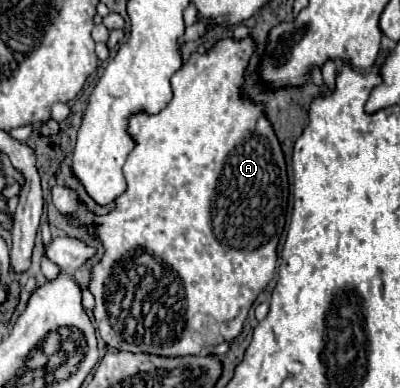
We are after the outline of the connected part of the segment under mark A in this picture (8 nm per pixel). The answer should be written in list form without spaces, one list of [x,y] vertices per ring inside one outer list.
[[[251,35],[245,39],[233,39],[233,37],[221,39],[211,49],[207,49],[205,53],[191,53],[189,59],[183,63],[183,67],[171,77],[173,99],[169,101],[169,105],[155,115],[141,111],[129,119],[129,135],[135,141],[135,147],[129,153],[127,163],[123,167],[127,191],[117,197],[117,205],[113,211],[109,211],[107,215],[95,215],[87,209],[87,205],[83,201],[79,201],[77,191],[73,191],[69,187],[61,187],[61,185],[55,185],[51,190],[52,201],[55,203],[55,207],[59,209],[59,213],[63,213],[71,225],[77,225],[77,227],[89,225],[91,231],[97,235],[97,239],[105,247],[103,257],[91,269],[89,291],[95,297],[93,317],[95,317],[99,335],[107,343],[107,347],[111,347],[111,349],[131,351],[131,353],[169,355],[169,357],[173,357],[173,355],[199,355],[205,345],[217,345],[221,341],[231,341],[241,333],[243,323],[247,319],[247,313],[253,307],[257,295],[273,279],[273,273],[277,267],[277,243],[279,243],[277,229],[283,229],[283,225],[285,225],[289,183],[287,183],[285,157],[283,157],[279,139],[273,131],[273,125],[265,115],[265,105],[255,103],[253,99],[243,95],[245,71],[247,71],[247,65],[249,65],[249,59],[253,53],[255,53],[255,41]]]

